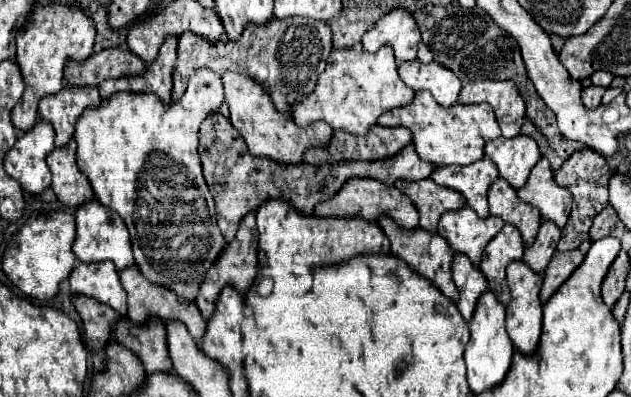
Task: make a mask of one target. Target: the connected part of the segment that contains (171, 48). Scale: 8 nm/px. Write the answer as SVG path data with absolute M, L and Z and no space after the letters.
M167 38L167 42L159 50L159 58L151 66L147 66L141 78L107 80L103 82L103 86L99 86L101 98L109 100L119 92L133 92L133 94L155 94L157 98L161 98L163 104L169 104L173 92L175 62L177 62L177 40Z

